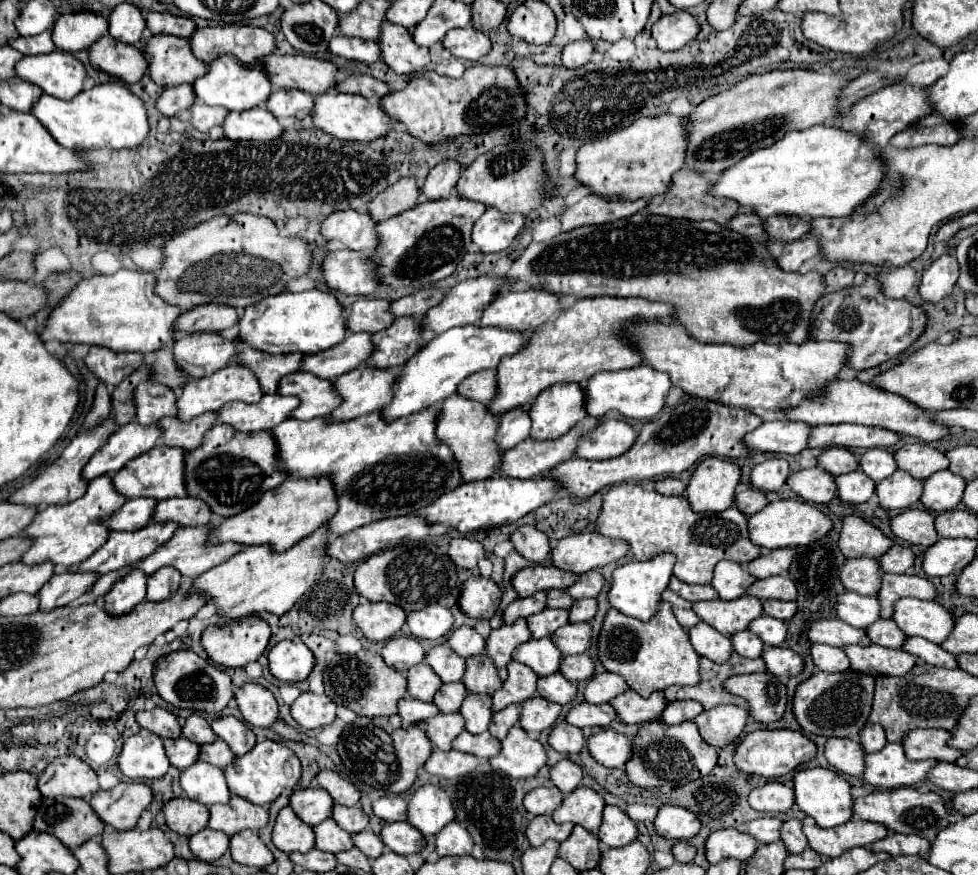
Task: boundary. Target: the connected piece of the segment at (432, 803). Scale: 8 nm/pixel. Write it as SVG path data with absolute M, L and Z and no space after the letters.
M422 785L410 795L406 821L418 831L422 831L422 835L438 833L452 819L454 819L452 803L440 787Z

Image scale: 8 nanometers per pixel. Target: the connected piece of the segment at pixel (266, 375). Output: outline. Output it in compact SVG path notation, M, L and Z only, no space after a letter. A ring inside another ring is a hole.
M242 345L238 359L248 365L252 371L258 373L264 393L276 393L280 379L284 375L300 371L304 361L304 353L286 353L286 355L272 355L260 349L252 349L250 345Z

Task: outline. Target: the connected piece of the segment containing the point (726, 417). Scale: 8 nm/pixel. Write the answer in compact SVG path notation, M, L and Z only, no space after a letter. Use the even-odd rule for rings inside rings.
M690 397L672 411L666 411L660 417L644 423L636 439L636 445L628 453L606 461L588 461L588 459L564 461L564 465L552 469L552 475L558 475L564 481L564 487L568 487L574 497L586 499L604 485L654 479L664 473L680 473L696 465L706 455L716 457L724 455L728 459L752 457L756 451L744 445L744 433L750 433L760 425L762 419L752 411L734 409L700 397Z

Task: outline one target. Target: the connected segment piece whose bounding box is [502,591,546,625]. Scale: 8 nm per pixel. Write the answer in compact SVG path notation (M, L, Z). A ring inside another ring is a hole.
M538 591L538 593L534 593L534 595L530 595L530 597L518 597L516 601L512 601L506 609L504 609L504 613L502 613L502 619L504 619L504 623L512 623L512 621L516 621L518 617L528 617L528 615L534 615L534 613L540 613L542 609L546 607L546 593L544 591Z

